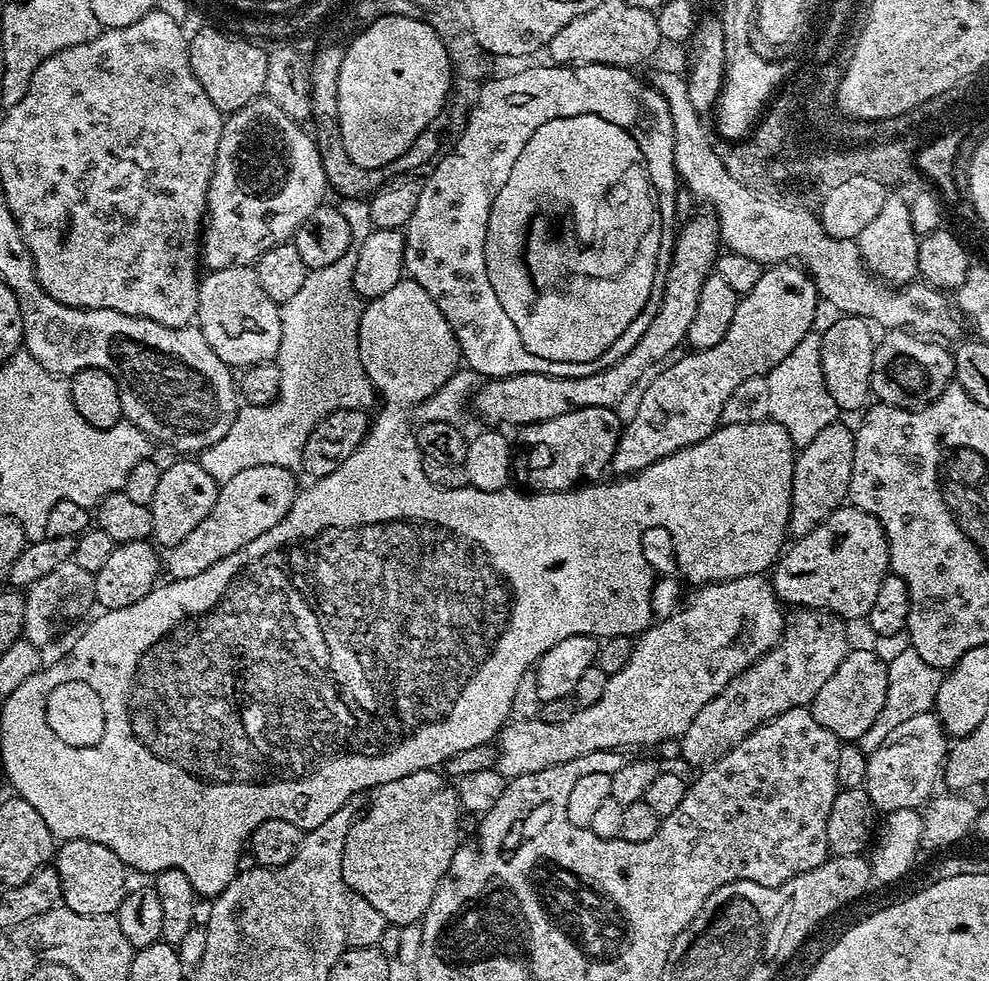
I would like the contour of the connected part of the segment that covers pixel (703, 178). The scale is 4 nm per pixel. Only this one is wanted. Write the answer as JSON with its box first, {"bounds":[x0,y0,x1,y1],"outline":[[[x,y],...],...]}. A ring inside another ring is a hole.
{"bounds":[650,72,962,338],"outline":[[[656,72],[650,77],[650,83],[652,87],[658,90],[658,94],[662,94],[662,98],[666,98],[666,106],[670,106],[670,114],[672,115],[672,121],[674,122],[674,130],[676,131],[676,149],[674,150],[674,166],[676,167],[676,174],[681,184],[697,201],[705,200],[707,207],[711,209],[714,213],[718,226],[720,227],[720,242],[721,245],[729,252],[737,252],[738,254],[746,254],[746,258],[754,258],[754,262],[763,264],[765,266],[771,266],[774,264],[783,264],[785,262],[795,262],[801,265],[805,272],[812,277],[814,286],[816,287],[817,297],[821,301],[829,300],[837,309],[835,310],[840,314],[847,314],[850,316],[862,316],[865,320],[871,322],[873,325],[881,324],[881,329],[884,330],[911,330],[925,338],[944,338],[940,336],[956,336],[960,332],[960,324],[962,328],[962,316],[959,311],[954,307],[953,301],[948,300],[943,291],[938,288],[932,287],[931,284],[925,284],[923,282],[913,282],[910,284],[902,284],[896,287],[889,286],[880,279],[879,276],[872,275],[869,272],[866,265],[864,265],[864,259],[860,257],[860,248],[856,244],[855,240],[843,240],[842,238],[830,238],[830,234],[826,234],[826,230],[820,225],[819,215],[815,211],[806,209],[806,208],[791,208],[786,206],[782,202],[770,202],[766,198],[762,198],[758,194],[754,194],[746,186],[742,186],[742,182],[738,182],[738,178],[730,178],[730,174],[726,170],[726,166],[722,166],[722,158],[718,158],[716,153],[717,145],[712,144],[714,141],[713,133],[710,131],[709,125],[708,128],[704,125],[705,117],[698,110],[694,110],[694,105],[690,102],[690,90],[688,89],[687,79],[683,75],[680,76],[676,72]]]}

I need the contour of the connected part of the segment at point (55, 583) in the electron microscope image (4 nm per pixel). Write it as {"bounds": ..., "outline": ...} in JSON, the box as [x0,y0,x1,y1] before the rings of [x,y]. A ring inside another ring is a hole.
{"bounds":[23,559,96,650],"outline":[[[72,559],[62,562],[51,574],[38,578],[24,592],[23,639],[44,650],[59,632],[64,632],[75,620],[80,620],[96,604],[96,577],[90,570],[82,570]]]}

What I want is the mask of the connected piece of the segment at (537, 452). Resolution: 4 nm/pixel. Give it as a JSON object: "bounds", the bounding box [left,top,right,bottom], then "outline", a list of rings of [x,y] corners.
{"bounds":[519,406,622,492],"outline":[[[590,406],[523,425],[519,432],[520,444],[524,447],[524,468],[528,471],[527,487],[538,492],[567,492],[581,482],[603,477],[603,472],[609,471],[612,454],[620,441],[622,420],[616,414],[610,408]]]}

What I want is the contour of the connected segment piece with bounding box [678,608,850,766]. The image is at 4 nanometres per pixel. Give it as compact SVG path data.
M798 608L787 617L784 625L784 632L780 635L780 640L764 656L755 660L748 668L739 672L728 685L719 692L700 710L694 714L690 726L686 726L684 735L679 737L680 752L684 755L684 760L688 764L700 764L707 766L718 758L722 758L742 738L746 738L753 730L762 724L767 724L778 714L782 714L791 708L803 708L811 705L812 699L822 690L830 674L838 670L838 662L850 650L848 644L848 632L845 621L833 612L826 612L819 608Z

